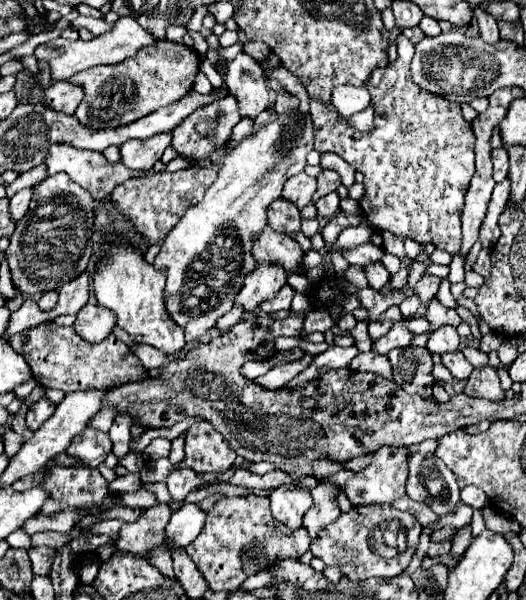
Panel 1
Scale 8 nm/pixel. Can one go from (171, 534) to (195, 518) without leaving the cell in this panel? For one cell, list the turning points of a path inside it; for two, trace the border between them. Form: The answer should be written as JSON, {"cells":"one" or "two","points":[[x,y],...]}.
{"cells":"one","points":[[181,521]]}

